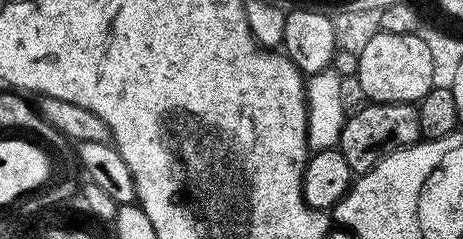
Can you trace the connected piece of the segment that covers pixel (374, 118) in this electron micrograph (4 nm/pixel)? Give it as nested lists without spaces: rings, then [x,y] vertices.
[[[387,102],[386,104],[362,103],[358,112],[350,111],[342,126],[339,151],[347,158],[347,166],[351,166],[354,174],[370,172],[384,156],[394,152],[396,148],[406,148],[419,144],[422,136],[419,126],[419,108],[416,103]]]

